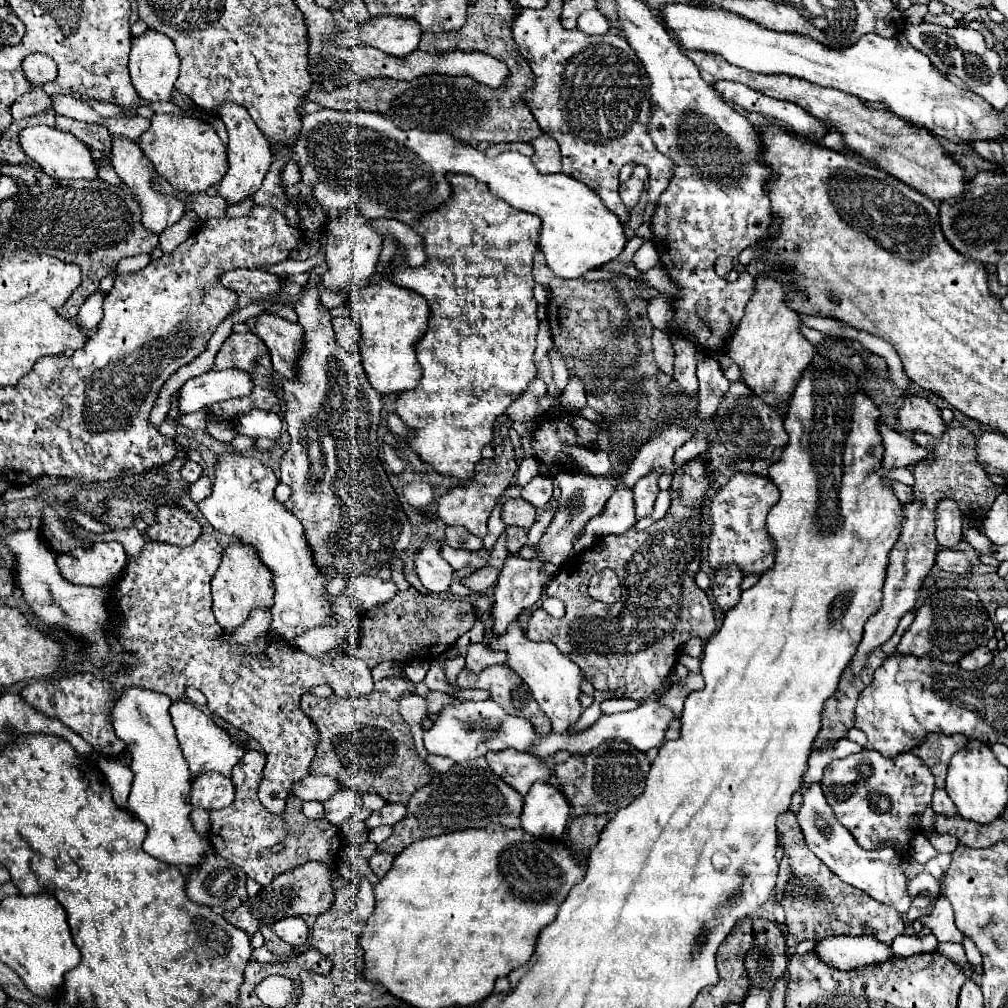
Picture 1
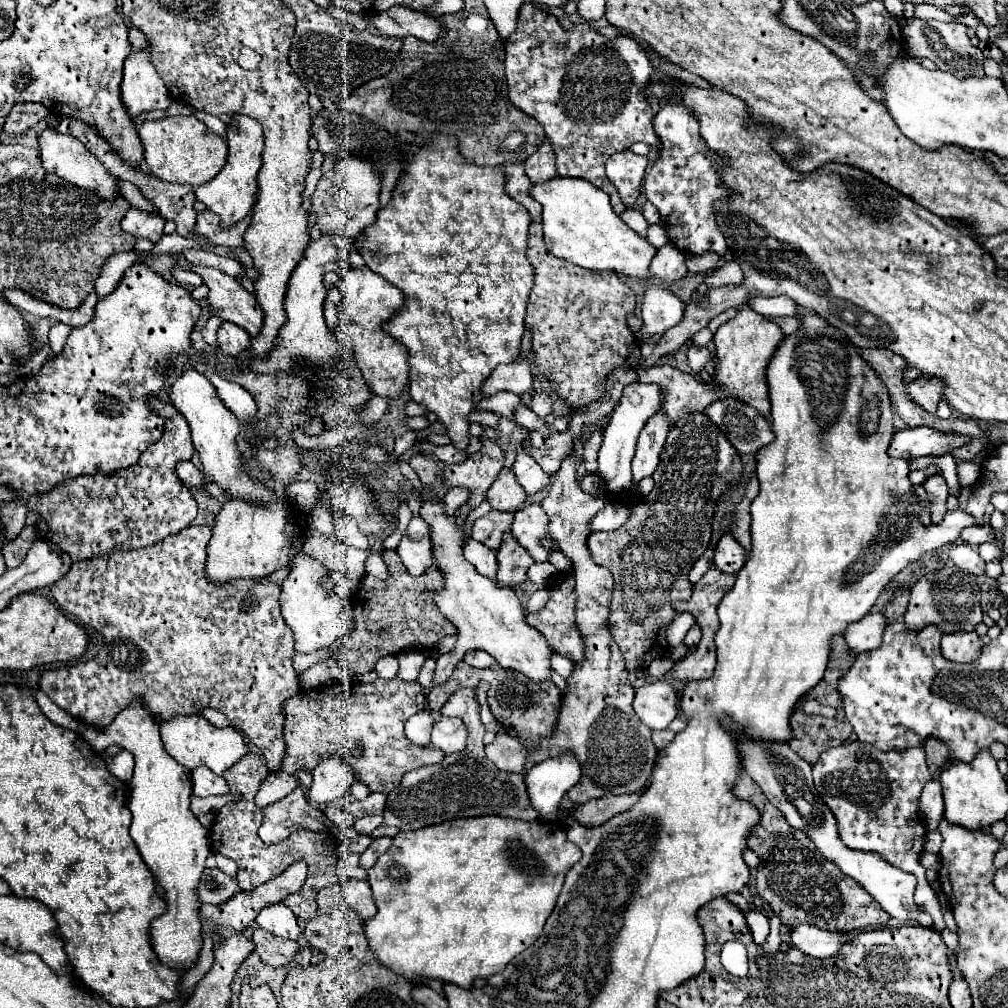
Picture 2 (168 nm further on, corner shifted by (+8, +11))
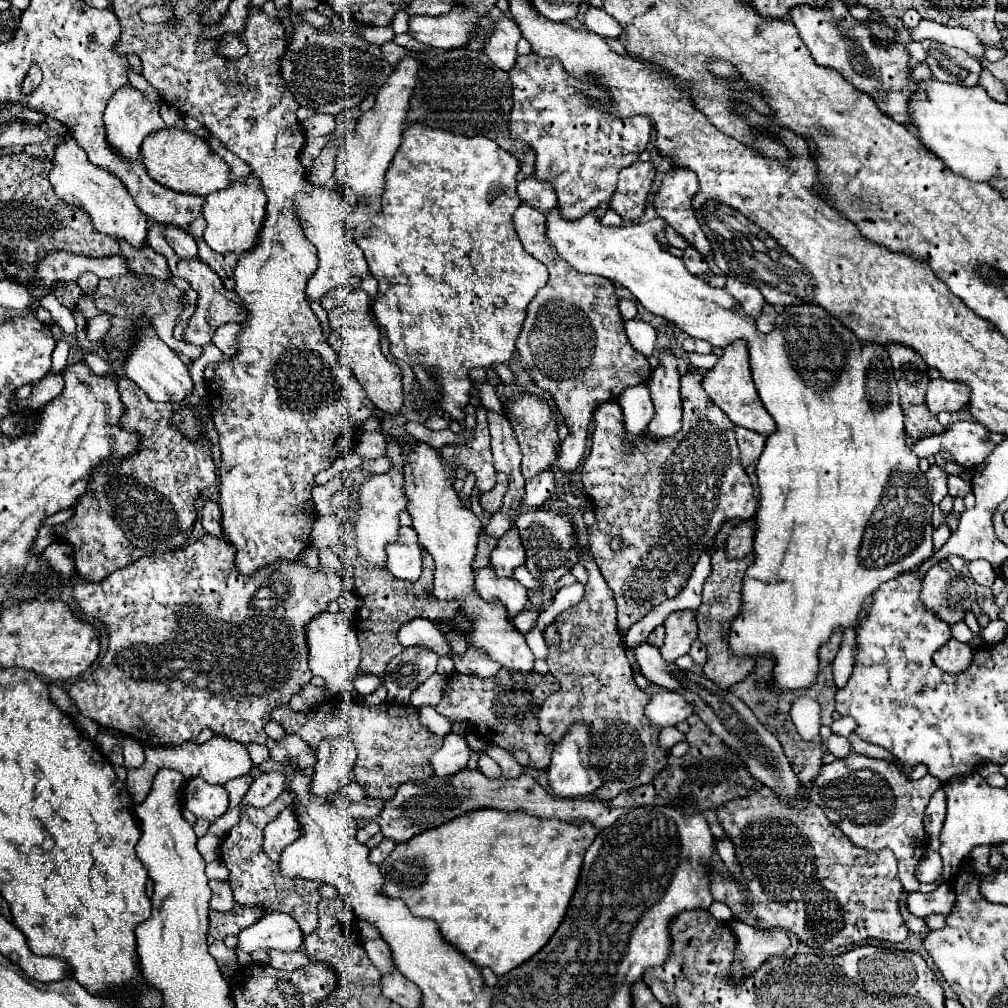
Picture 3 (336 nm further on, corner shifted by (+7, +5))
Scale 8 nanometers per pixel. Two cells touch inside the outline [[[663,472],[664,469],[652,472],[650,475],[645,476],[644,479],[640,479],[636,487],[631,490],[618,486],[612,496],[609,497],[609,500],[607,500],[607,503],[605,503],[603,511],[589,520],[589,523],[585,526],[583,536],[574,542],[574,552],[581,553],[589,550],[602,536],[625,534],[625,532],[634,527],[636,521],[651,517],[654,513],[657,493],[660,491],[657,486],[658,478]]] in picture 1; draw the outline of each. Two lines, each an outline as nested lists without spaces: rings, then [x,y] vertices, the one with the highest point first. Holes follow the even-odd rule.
[[[664,469],[652,472],[650,475],[640,479],[636,487],[631,489],[634,494],[634,507],[636,521],[648,519],[654,513],[654,504],[659,487],[658,478],[664,472]]]
[[[618,486],[605,503],[603,511],[589,520],[583,536],[574,542],[574,552],[589,550],[602,536],[625,534],[635,524],[633,491]]]

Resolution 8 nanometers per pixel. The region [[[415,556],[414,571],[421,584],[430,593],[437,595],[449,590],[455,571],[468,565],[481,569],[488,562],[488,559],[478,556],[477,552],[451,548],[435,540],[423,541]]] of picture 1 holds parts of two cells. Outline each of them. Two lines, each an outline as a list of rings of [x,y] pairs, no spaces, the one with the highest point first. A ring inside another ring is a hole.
[[[423,541],[414,559],[414,571],[421,584],[430,593],[437,595],[449,590],[456,571],[441,557],[439,548],[439,541]]]
[[[440,543],[438,552],[456,571],[461,570],[468,565],[475,569],[481,569],[488,562],[488,559],[478,556],[477,552],[470,552],[460,548],[451,548],[451,546],[447,546],[445,543]]]

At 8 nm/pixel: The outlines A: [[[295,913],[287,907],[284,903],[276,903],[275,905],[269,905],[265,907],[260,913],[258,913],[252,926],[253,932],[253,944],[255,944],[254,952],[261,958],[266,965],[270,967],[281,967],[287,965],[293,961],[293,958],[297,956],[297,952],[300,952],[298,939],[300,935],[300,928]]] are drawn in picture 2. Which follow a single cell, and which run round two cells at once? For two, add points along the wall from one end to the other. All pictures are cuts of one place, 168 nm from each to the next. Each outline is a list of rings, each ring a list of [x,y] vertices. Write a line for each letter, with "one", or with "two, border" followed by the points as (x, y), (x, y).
A: two, border (254, 927), (262, 928), (283, 938), (295, 940)

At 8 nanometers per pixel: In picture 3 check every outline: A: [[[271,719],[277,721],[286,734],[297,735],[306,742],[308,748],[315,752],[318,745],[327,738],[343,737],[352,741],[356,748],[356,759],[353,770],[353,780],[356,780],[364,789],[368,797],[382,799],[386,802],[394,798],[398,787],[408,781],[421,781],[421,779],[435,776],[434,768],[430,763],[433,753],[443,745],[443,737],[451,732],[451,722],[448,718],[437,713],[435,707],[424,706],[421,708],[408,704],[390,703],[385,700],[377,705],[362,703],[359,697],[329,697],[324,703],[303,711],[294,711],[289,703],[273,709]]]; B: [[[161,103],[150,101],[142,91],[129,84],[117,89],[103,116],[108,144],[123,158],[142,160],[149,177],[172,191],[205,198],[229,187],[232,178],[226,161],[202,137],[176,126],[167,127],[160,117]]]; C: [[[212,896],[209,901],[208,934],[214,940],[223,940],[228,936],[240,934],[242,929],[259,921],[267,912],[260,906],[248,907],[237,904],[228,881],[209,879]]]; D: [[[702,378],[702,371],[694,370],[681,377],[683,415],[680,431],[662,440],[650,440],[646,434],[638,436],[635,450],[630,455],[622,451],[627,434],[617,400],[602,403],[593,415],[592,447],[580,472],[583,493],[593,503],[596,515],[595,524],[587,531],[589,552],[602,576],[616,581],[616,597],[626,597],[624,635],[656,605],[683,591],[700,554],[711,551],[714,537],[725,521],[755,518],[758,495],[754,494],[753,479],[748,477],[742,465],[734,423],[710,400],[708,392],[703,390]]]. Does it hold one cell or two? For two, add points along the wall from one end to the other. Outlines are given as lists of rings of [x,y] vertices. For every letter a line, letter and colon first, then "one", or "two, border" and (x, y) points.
A: two, border (419, 708), (419, 722), (442, 738)
B: two, border (167, 127), (150, 132), (141, 141), (140, 158)
C: two, border (237, 904), (230, 910), (211, 910)
D: one

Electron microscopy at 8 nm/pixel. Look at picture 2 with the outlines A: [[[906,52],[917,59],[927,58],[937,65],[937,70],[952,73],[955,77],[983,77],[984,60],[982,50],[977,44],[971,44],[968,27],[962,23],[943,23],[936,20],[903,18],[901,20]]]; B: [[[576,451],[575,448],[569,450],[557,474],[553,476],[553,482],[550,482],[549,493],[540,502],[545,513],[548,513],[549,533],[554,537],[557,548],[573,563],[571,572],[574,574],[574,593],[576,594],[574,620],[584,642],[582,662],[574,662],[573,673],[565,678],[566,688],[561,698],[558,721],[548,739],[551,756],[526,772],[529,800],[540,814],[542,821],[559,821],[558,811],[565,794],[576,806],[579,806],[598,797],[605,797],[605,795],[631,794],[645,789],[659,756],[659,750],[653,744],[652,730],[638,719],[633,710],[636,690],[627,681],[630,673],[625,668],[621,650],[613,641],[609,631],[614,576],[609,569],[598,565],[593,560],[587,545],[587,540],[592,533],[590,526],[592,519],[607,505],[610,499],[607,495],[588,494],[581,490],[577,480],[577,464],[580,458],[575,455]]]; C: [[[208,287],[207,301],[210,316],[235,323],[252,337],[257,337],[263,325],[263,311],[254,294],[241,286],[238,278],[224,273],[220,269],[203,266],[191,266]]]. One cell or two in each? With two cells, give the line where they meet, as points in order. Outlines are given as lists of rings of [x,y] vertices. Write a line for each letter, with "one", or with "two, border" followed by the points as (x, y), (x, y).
A: one
B: two, border (551, 756), (564, 750), (571, 750), (578, 758), (580, 779), (567, 793)
C: one

